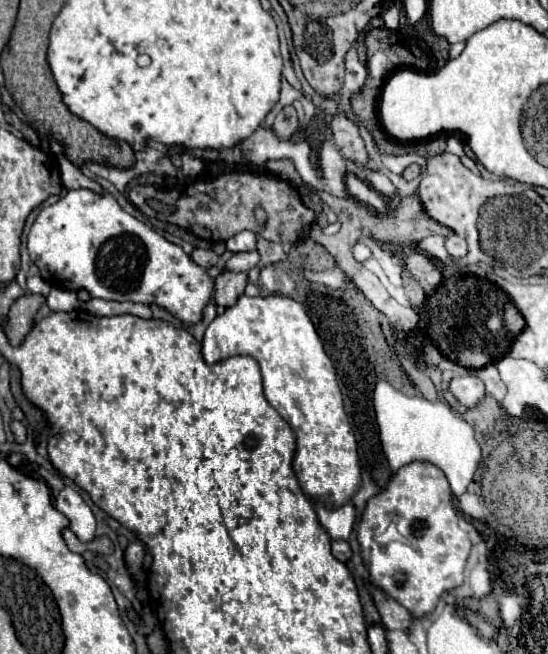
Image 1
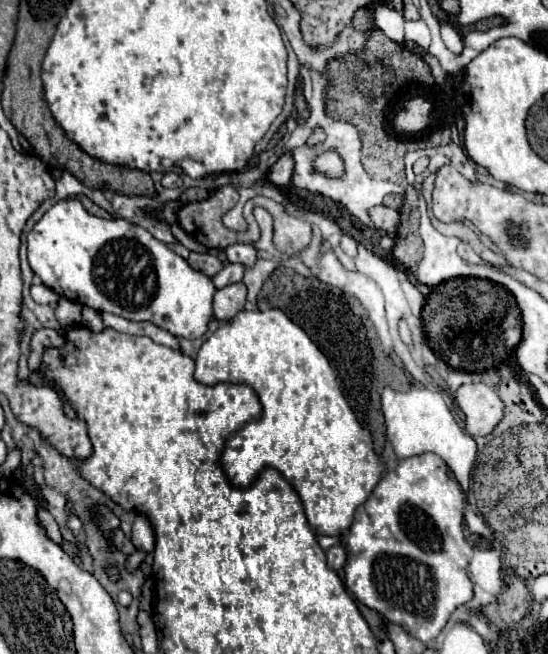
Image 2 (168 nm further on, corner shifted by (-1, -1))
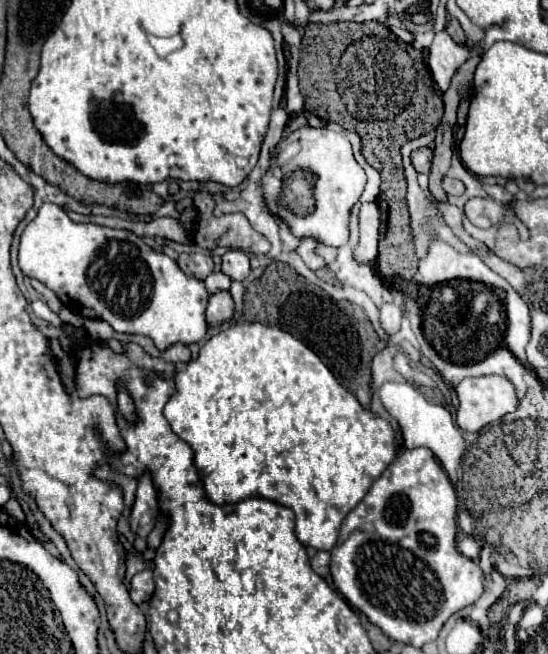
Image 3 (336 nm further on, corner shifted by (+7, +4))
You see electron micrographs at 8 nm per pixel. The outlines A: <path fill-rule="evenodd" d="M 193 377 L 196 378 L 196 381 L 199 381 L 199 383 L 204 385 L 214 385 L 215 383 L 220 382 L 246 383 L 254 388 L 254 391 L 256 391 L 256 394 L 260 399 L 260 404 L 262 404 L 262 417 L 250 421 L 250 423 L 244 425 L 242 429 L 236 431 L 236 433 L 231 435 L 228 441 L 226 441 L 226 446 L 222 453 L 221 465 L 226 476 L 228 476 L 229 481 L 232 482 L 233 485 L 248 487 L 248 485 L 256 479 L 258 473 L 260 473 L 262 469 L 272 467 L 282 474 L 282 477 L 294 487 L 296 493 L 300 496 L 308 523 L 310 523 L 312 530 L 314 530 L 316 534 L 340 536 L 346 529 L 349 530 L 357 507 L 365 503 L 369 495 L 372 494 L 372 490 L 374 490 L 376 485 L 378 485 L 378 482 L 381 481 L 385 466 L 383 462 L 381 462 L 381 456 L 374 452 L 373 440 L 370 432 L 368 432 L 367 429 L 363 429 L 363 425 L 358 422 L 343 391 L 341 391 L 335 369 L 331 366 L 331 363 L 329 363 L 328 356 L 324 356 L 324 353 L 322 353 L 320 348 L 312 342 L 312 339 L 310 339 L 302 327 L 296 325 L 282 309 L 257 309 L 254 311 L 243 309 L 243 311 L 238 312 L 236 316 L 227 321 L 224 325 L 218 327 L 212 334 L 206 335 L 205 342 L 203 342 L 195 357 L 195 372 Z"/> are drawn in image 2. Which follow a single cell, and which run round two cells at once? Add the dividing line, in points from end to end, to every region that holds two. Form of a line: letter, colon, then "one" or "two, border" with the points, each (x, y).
A: one

